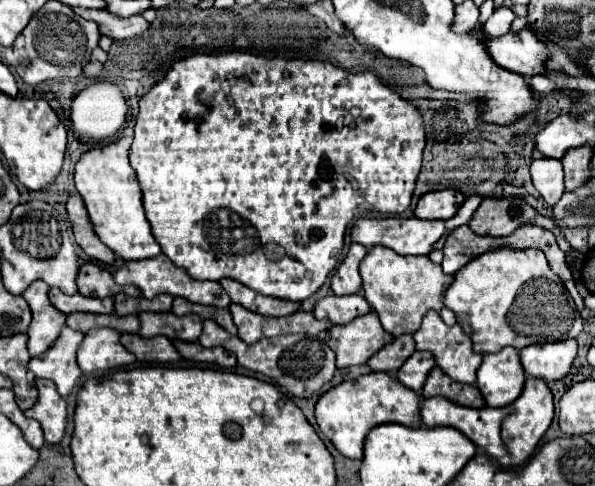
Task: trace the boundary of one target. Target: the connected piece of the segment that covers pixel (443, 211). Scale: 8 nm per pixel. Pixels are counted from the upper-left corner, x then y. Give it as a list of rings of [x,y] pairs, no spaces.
[[[441,189],[425,193],[415,209],[415,217],[419,219],[451,219],[463,205],[465,195],[457,189]]]

